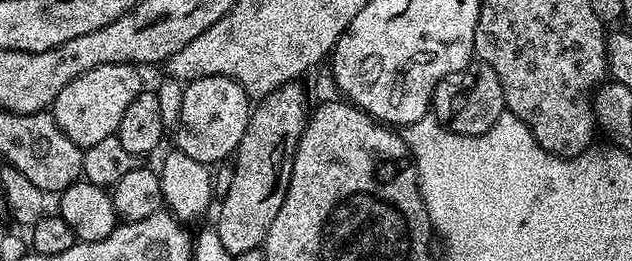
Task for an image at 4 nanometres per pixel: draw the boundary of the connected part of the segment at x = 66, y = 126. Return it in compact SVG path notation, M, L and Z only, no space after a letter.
M123 62L122 64L102 64L98 68L90 68L90 72L82 72L52 101L50 113L53 120L78 144L87 148L98 144L98 140L106 140L106 136L116 133L122 115L130 105L130 100L138 96L142 89L140 74L135 65Z

